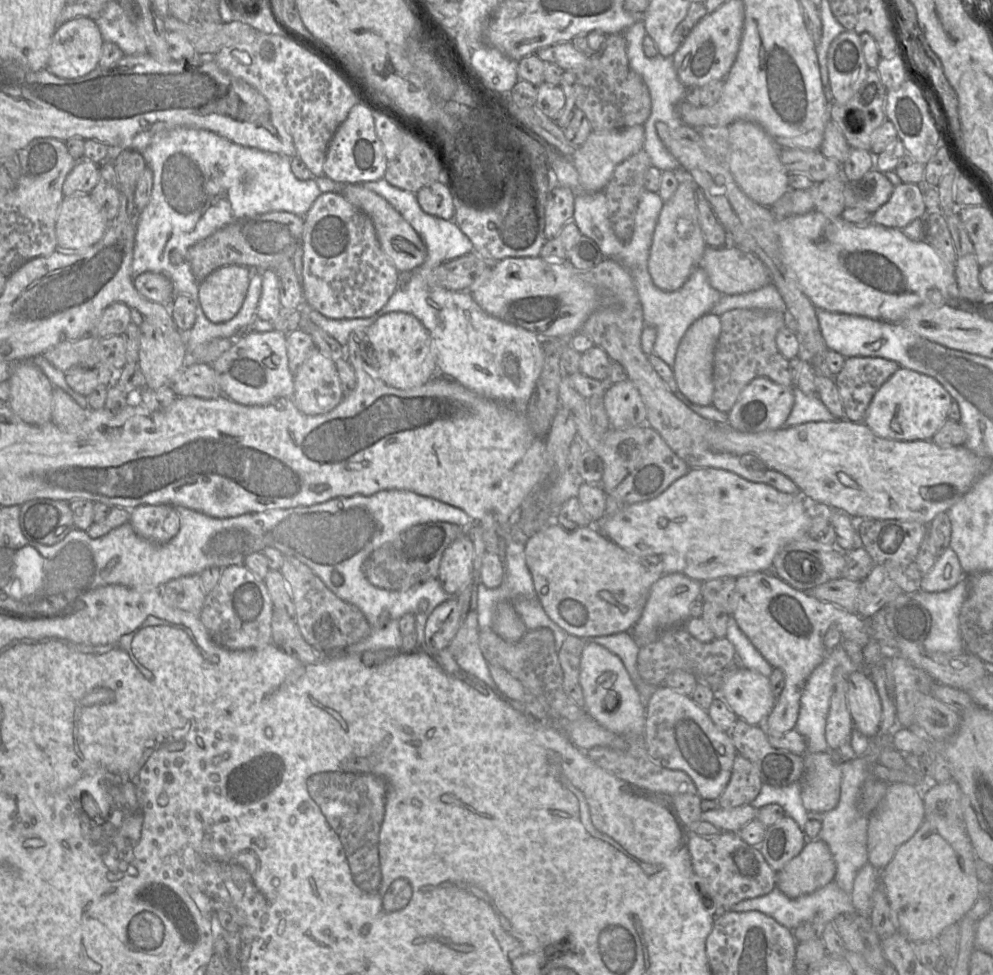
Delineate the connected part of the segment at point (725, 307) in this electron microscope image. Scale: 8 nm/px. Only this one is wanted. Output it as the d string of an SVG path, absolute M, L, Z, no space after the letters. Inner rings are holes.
M773 283L748 293L723 294L718 303L711 309L711 313L720 316L731 309L770 309L786 312L786 304Z

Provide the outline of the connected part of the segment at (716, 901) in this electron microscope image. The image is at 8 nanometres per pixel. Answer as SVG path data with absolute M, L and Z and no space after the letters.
M720 832L717 835L690 834L688 850L694 873L694 884L696 884L695 879L698 880L699 897L713 917L731 911L732 907L740 901L764 896L776 887L776 872L767 863L758 847L744 842L737 832Z

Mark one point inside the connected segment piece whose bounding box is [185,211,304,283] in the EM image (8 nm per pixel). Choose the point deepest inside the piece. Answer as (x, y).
(264, 241)

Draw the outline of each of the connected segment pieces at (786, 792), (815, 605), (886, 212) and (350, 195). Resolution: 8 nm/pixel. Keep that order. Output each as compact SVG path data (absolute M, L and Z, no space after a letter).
M794 782L784 787L762 784L758 796L750 803L756 809L770 804L780 805L785 815L791 817L804 831L808 811L801 799L801 782Z
M772 572L739 576L735 589L737 605L733 617L738 627L765 660L784 673L784 688L763 723L767 733L784 734L794 730L804 684L827 654L823 640L828 628L841 628L840 615L847 610L791 587Z
M902 183L894 187L889 200L873 214L873 222L888 228L903 229L926 214L923 186Z
M347 184L340 193L349 203L371 219L382 251L400 273L412 273L426 260L427 250L412 226L383 197L366 189L363 184Z

